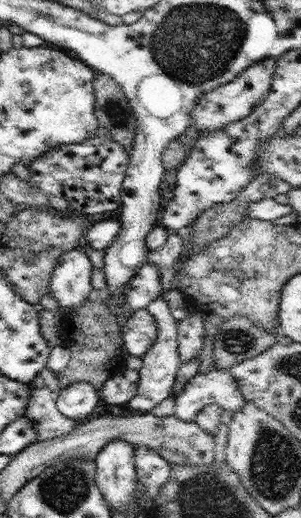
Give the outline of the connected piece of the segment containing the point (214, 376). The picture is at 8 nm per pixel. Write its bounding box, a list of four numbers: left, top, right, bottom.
[174,366,245,422]

